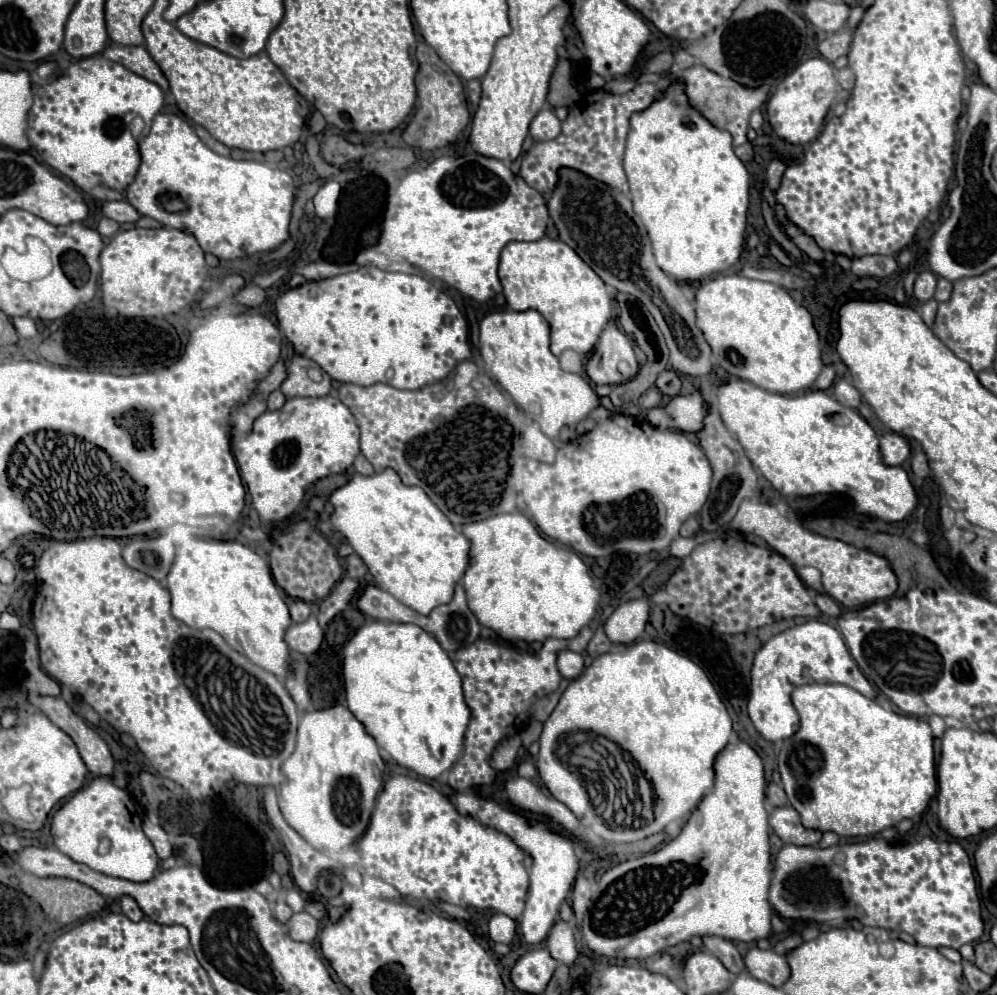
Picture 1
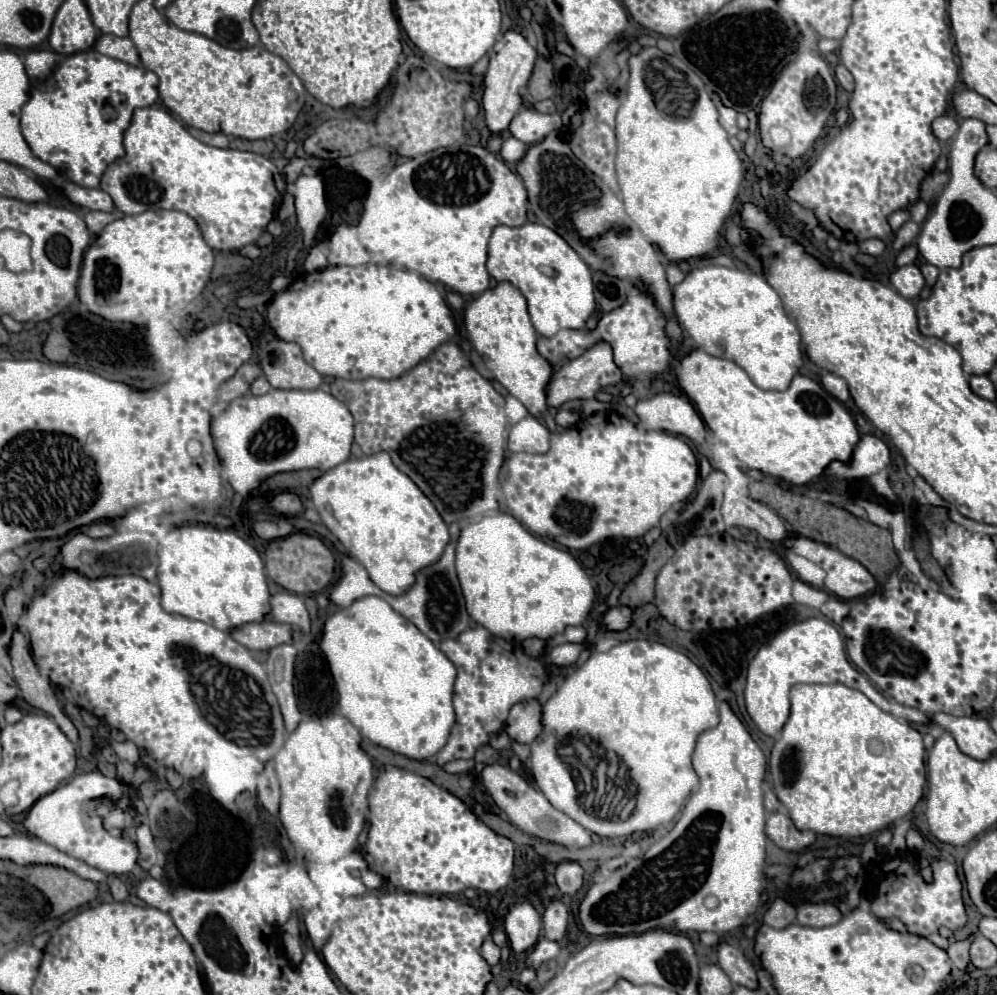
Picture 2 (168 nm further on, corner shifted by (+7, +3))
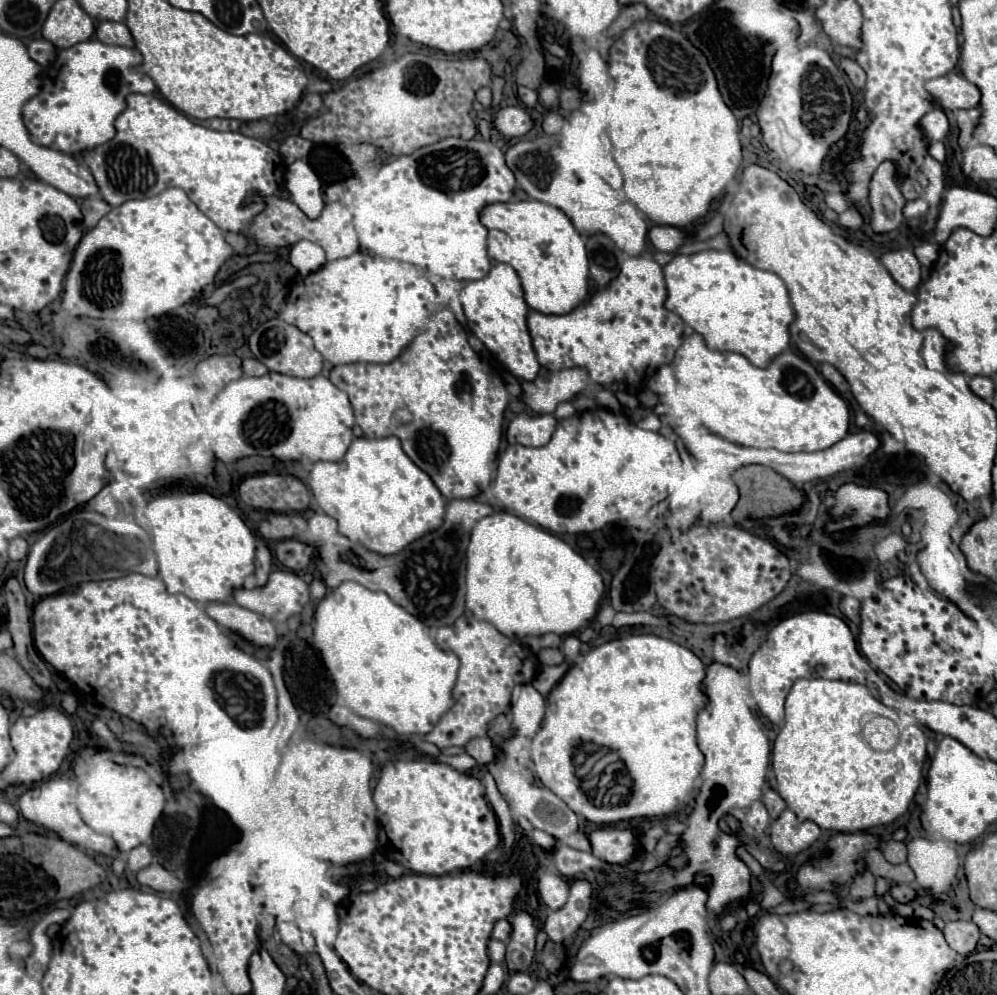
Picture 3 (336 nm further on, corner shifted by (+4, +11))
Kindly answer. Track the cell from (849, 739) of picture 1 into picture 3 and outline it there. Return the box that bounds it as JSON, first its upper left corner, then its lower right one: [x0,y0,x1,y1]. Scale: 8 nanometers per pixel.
[771,679,927,831]

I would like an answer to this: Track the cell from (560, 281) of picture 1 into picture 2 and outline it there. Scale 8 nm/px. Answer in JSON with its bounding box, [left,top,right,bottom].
[486,223,596,337]

